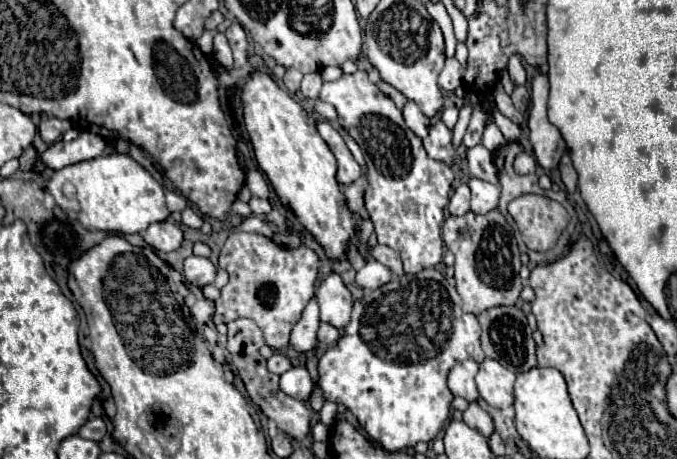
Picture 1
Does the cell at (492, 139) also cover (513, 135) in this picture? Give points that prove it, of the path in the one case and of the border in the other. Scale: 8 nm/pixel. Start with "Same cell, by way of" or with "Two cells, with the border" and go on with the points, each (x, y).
Two cells, with the border (489, 119), (493, 120), (493, 123), (495, 123), (495, 125), (499, 127), (499, 131), (501, 131), (503, 137), (505, 137), (505, 139), (508, 142)

